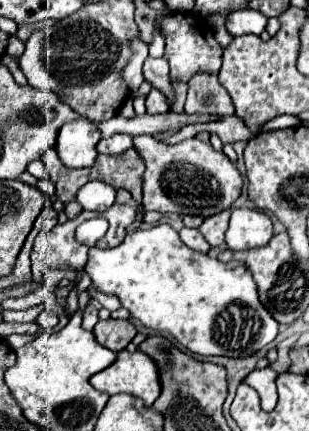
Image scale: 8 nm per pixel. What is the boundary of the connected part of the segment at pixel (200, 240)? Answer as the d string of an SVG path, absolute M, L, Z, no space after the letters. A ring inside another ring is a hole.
M183 228L183 230L179 232L179 236L181 236L181 240L183 240L189 248L193 248L193 250L197 250L197 252L201 252L201 254L207 254L207 250L211 248L211 246L207 244L207 240L201 236L201 232L195 230L195 228Z

